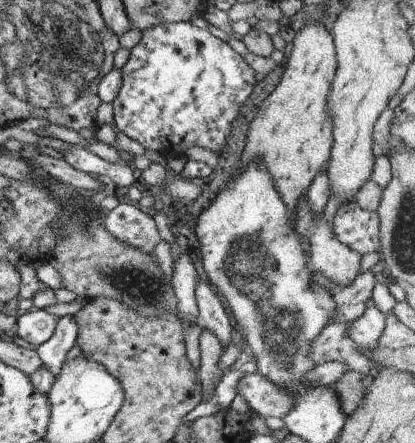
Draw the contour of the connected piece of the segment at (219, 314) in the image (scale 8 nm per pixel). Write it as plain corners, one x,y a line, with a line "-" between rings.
198,276
194,287
194,300
201,326
215,334
221,347
225,347
230,342
233,327
229,324
229,318
221,306
218,294
215,294
209,282
199,280

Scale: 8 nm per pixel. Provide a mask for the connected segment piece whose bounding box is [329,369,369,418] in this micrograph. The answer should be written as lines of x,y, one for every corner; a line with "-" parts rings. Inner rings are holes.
347,369
335,383
329,384
329,388
332,389
340,405
340,412
345,418
359,407
368,384
367,377
350,369

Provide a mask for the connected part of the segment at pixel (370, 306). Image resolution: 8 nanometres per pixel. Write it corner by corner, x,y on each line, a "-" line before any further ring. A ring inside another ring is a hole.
369,298
365,311
355,321
347,325
346,334
355,345
364,349
377,347
377,340
384,328
384,314
379,312

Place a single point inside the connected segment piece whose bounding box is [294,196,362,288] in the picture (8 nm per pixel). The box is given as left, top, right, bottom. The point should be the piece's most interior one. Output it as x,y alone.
329,258

